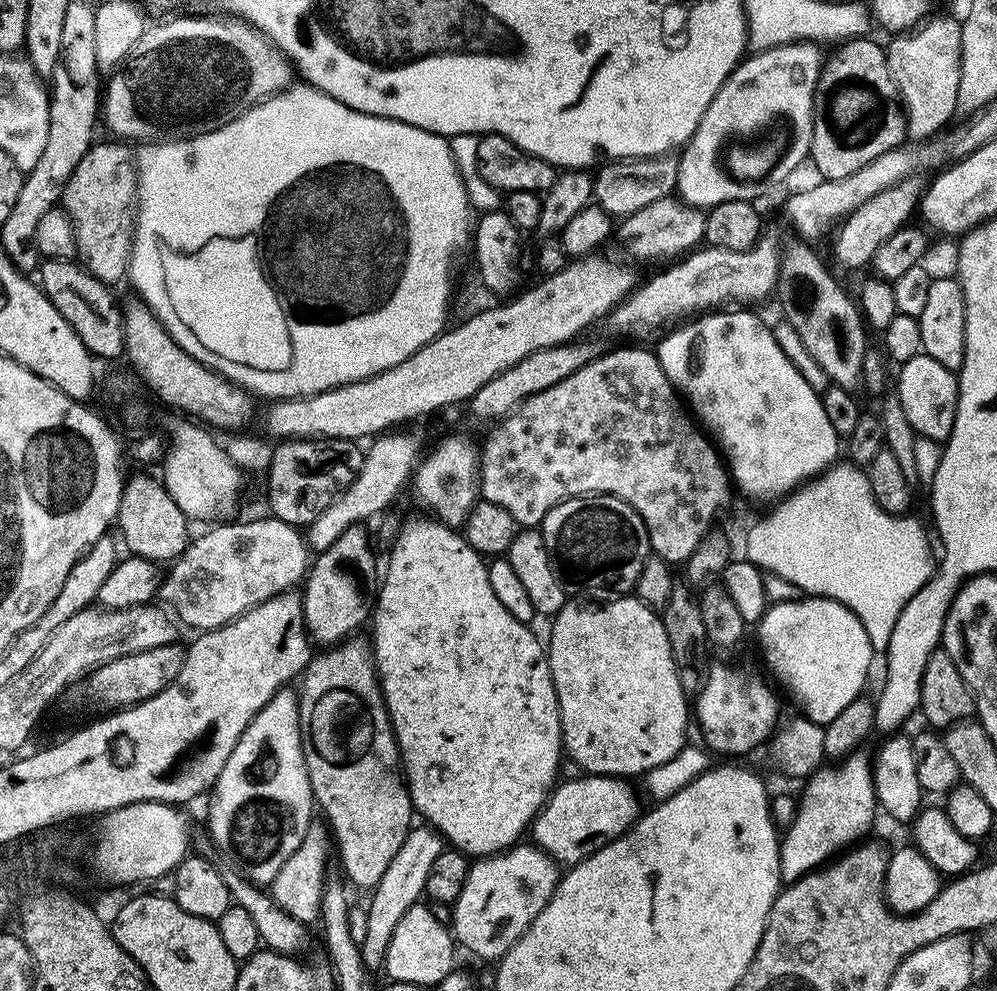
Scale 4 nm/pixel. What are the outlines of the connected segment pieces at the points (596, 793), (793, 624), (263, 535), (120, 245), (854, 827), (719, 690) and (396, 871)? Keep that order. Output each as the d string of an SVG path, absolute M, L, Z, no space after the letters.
M580 774L577 780L557 783L532 822L531 839L561 866L582 862L590 854L623 836L642 815L640 800L629 781L614 776Z
M824 596L773 603L758 628L765 662L800 703L799 711L805 717L816 724L829 724L850 702L861 699L874 653L862 622L845 604Z
M268 514L265 515L265 520L244 520L241 524L237 522L220 522L212 528L209 532L204 532L200 537L193 539L189 543L188 547L185 548L184 553L176 557L174 563L171 565L172 573L163 577L160 590L158 593L159 599L164 599L166 603L172 604L171 611L177 612L180 615L179 623L181 625L189 624L190 627L196 628L195 630L207 630L210 628L220 628L223 624L229 624L232 620L237 620L244 613L249 612L250 609L256 608L262 602L266 602L270 598L274 598L278 594L295 589L297 585L301 583L308 575L308 569L310 567L310 553L309 545L306 543L305 537L302 535L299 527L287 524L281 520L276 519L275 516Z
M101 142L93 143L92 148L86 154L86 158L82 158L82 162L78 164L78 170L74 170L74 174L70 178L70 182L64 188L62 197L62 207L68 213L68 217L72 219L72 229L76 235L76 256L79 263L87 268L90 274L94 274L94 278L98 278L106 285L116 286L120 279L127 277L130 272L132 263L132 237L136 231L136 213L138 211L138 197L136 195L136 186L138 183L138 168L134 163L134 152L131 152L129 145L124 142L112 142L116 144L100 144Z
M857 750L833 763L836 764L833 768L821 766L807 777L804 792L796 804L800 804L796 808L796 817L780 841L781 881L801 880L807 872L815 872L825 862L869 835L868 827L878 813L878 801L876 784L872 780L874 764L862 753Z
M713 663L707 669L704 683L701 684L699 692L694 696L694 720L700 723L700 732L704 735L703 743L707 745L713 753L721 752L724 756L744 756L747 752L752 752L756 747L767 745L768 741L776 732L780 720L780 700L772 693L772 688L764 680L759 680L756 676L750 676L744 672L739 672L736 668L731 668L728 664Z
M413 826L406 834L402 846L398 846L398 854L386 866L382 873L382 878L375 888L371 889L368 900L368 912L364 916L364 926L362 929L362 947L360 953L364 959L364 964L370 970L383 969L384 959L388 953L388 943L391 935L394 934L394 926L402 922L402 914L410 910L414 905L421 903L424 896L426 878L430 875L430 869L438 854L442 854L446 847L446 841L435 828L431 826Z

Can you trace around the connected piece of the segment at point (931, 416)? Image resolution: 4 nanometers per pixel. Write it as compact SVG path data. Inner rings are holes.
M923 354L899 365L900 377L896 380L896 392L900 395L900 408L917 437L937 442L947 441L952 433L956 417L956 399L960 393L957 373L951 372L942 362Z

